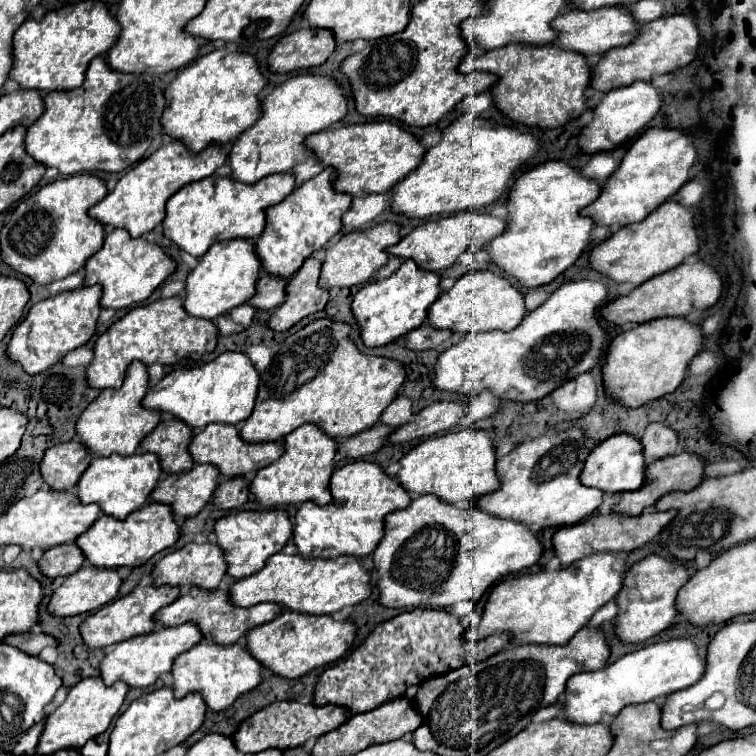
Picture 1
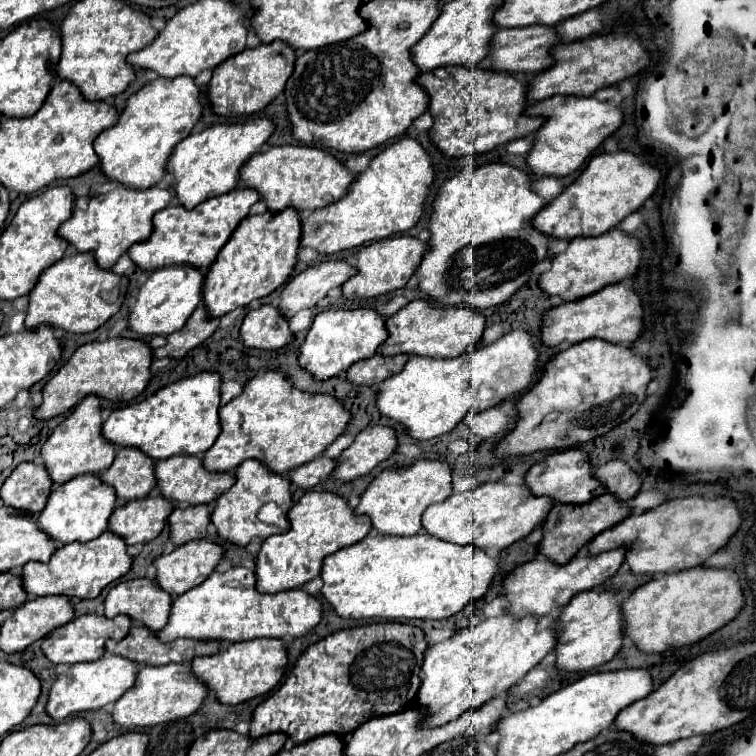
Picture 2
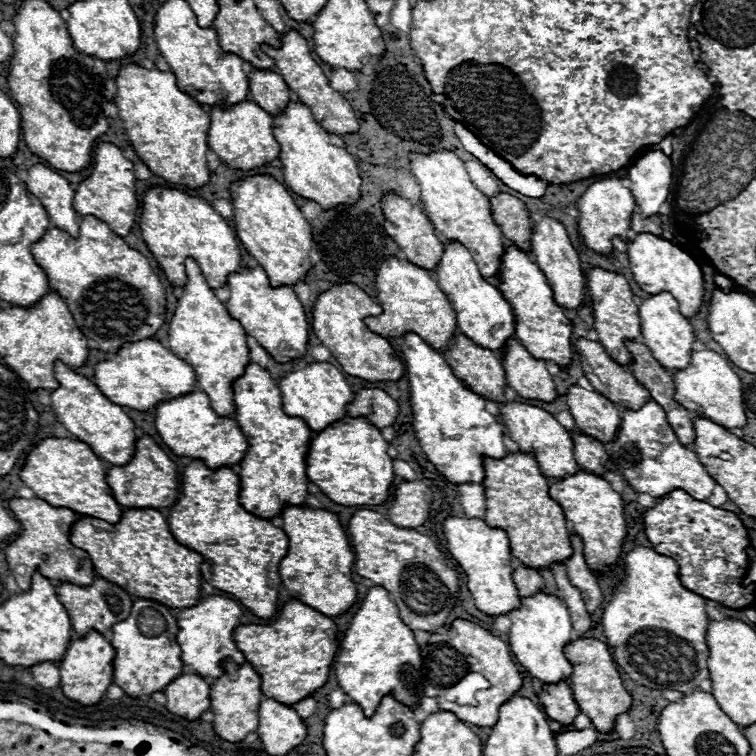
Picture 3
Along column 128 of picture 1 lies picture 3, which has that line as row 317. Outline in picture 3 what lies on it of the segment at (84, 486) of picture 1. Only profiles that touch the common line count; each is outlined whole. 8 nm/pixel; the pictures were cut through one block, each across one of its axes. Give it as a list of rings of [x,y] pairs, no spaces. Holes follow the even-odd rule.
[[[444,242],[444,254],[436,264],[434,276],[440,284],[440,290],[448,296],[448,302],[456,312],[460,332],[468,336],[474,344],[490,350],[500,350],[504,342],[514,336],[514,314],[510,304],[504,300],[496,286],[488,284],[482,278],[472,254],[460,242]]]

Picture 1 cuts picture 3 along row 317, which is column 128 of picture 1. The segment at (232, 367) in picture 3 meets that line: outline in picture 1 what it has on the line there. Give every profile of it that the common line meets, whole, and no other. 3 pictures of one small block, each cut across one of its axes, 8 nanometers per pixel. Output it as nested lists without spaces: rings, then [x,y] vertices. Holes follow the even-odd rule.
[[[178,140],[156,150],[152,156],[144,158],[138,166],[134,166],[128,174],[124,174],[116,188],[96,206],[88,210],[92,218],[102,224],[112,224],[116,228],[126,228],[130,236],[142,236],[154,230],[166,216],[166,202],[186,184],[212,176],[220,166],[224,166],[228,152],[222,148],[206,148],[206,152],[186,152]]]

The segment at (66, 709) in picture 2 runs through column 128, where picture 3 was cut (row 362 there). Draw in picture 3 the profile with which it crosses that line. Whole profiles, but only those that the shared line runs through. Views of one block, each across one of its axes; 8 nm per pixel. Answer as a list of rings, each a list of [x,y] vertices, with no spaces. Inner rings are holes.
[[[660,292],[660,294],[652,294],[646,300],[640,302],[638,306],[640,312],[641,336],[638,341],[650,348],[652,356],[656,356],[656,360],[660,360],[660,364],[666,370],[680,370],[686,368],[690,364],[690,352],[692,352],[692,342],[694,338],[694,330],[692,324],[688,322],[686,316],[682,316],[682,312],[678,310],[678,302],[674,300],[672,294],[668,292]]]

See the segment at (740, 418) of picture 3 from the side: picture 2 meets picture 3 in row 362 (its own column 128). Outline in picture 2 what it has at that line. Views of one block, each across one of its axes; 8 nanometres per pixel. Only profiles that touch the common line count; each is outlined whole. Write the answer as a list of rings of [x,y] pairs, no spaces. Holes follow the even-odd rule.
[[[166,664],[162,668],[140,666],[134,686],[114,704],[112,722],[122,728],[150,728],[194,714],[206,698],[206,686],[190,672],[190,664]]]

